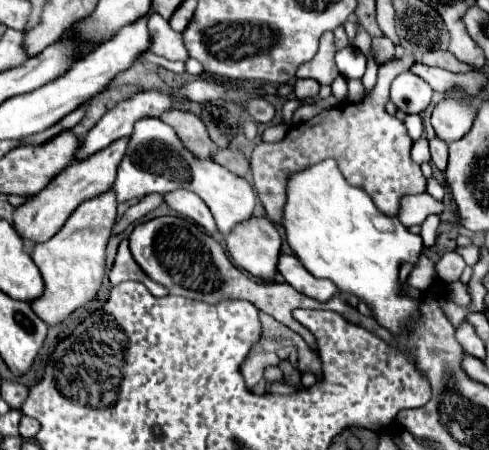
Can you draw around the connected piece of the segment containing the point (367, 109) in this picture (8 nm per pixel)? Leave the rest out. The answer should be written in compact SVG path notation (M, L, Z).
M406 54L402 60L390 60L388 64L380 66L376 88L370 92L368 98L362 102L344 102L330 110L322 110L312 120L300 122L300 126L292 126L284 140L276 144L260 142L250 160L250 168L254 174L254 190L258 192L260 202L264 204L268 218L276 224L282 222L282 206L286 198L286 180L320 160L334 158L344 174L344 178L360 186L388 216L398 216L400 198L408 194L420 194L426 190L426 178L422 176L420 166L410 158L412 138L406 132L406 126L396 118L390 116L384 106L390 96L392 80L408 72L414 62L412 54Z

